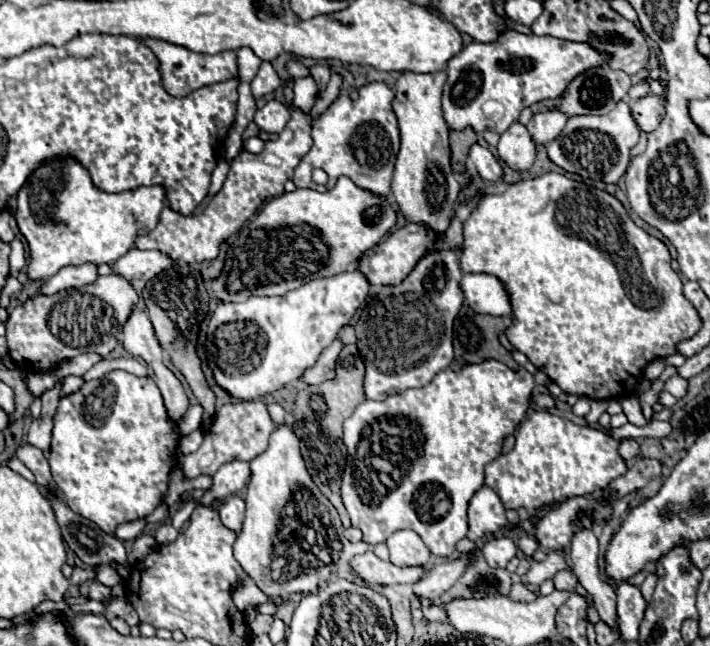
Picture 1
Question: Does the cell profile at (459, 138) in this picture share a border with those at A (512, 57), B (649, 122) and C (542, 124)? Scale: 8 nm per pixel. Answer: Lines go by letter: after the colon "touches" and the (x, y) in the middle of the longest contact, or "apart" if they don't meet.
A: touches (465, 127)
B: apart
C: apart

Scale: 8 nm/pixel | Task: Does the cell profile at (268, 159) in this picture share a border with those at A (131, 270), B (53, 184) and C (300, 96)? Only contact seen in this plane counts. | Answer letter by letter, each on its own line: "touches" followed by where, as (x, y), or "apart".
A: touches (157, 251)
B: touches (152, 229)
C: touches (298, 109)

